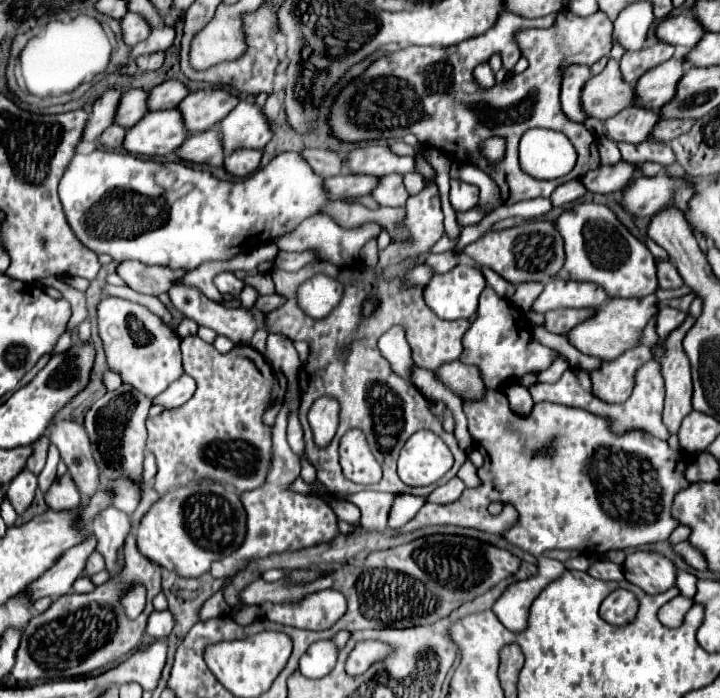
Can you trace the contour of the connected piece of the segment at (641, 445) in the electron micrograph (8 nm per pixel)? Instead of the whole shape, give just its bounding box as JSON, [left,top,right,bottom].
[394,390,690,558]

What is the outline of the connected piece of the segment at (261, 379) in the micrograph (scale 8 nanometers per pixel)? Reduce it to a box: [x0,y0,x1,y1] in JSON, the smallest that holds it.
[146,336,274,494]

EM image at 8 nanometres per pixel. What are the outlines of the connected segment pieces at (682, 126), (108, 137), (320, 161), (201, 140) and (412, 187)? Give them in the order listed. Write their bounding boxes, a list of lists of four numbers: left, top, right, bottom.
[[648,120,692,142],[98,124,126,150],[300,150,342,178],[178,130,224,166],[404,172,424,194]]

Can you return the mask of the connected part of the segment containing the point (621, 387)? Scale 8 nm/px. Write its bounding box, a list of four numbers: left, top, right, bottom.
[590,316,658,404]

